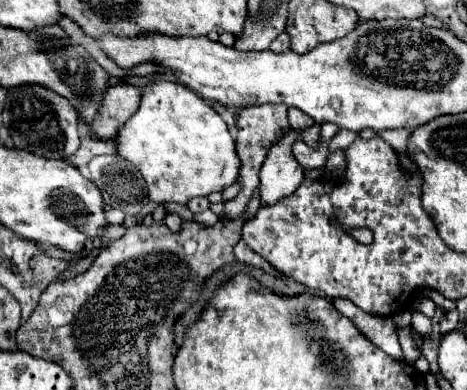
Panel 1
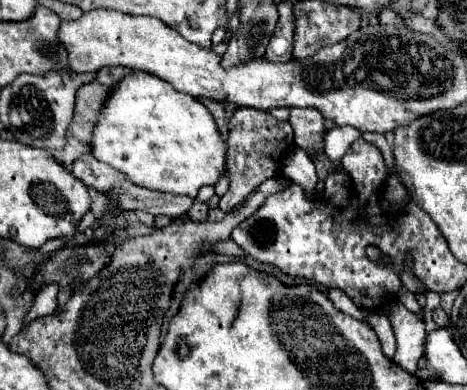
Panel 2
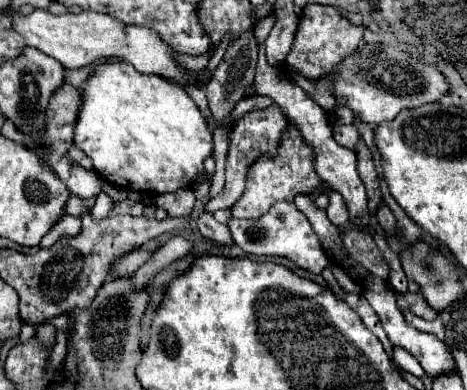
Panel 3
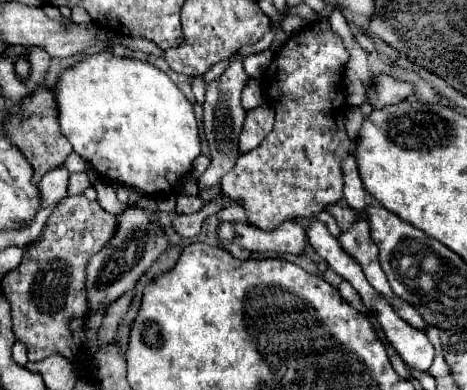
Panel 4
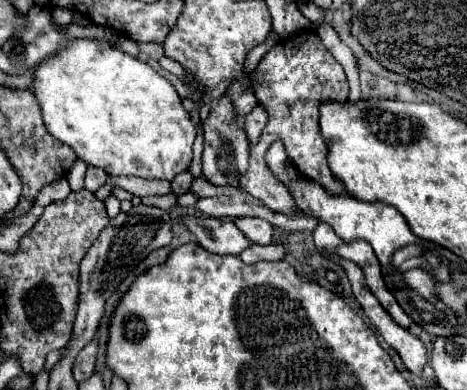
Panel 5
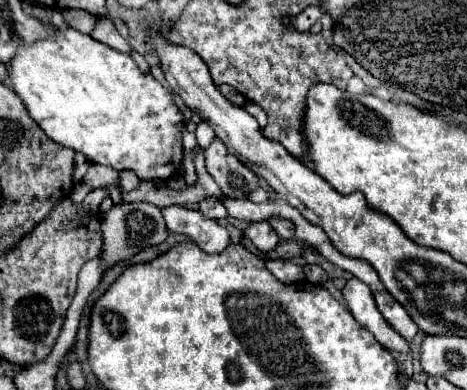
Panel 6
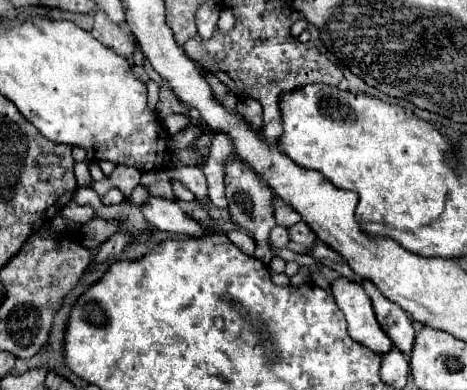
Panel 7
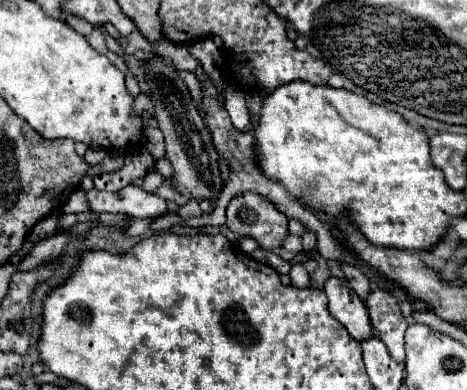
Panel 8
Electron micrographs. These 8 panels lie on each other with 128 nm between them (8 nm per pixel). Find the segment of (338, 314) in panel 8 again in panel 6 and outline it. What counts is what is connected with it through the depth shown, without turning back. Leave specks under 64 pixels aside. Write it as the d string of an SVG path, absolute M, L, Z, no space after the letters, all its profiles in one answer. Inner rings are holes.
M352 278L346 282L346 286L342 288L342 296L348 304L350 314L354 316L354 320L366 328L386 350L398 350L398 352L408 352L410 346L408 342L388 326L388 322L382 318L382 314L376 308L376 302L372 298L370 288Z

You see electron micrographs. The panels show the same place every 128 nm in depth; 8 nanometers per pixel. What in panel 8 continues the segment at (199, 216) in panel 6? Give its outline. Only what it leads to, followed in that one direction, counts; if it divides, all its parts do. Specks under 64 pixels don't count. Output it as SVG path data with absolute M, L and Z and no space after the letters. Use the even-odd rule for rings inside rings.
M126 186L120 192L102 192L102 190L88 190L86 202L90 206L90 212L102 214L102 212L120 212L130 214L132 218L158 218L168 212L166 200L142 192L140 186Z

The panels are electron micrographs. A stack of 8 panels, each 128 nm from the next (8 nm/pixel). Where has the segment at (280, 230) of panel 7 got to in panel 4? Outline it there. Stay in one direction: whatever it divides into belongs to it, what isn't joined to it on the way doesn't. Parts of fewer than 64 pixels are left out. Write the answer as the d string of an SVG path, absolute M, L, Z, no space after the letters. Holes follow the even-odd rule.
M228 206L228 208L222 208L218 214L220 214L220 220L224 220L224 222L248 224L248 216L246 216L242 206Z

